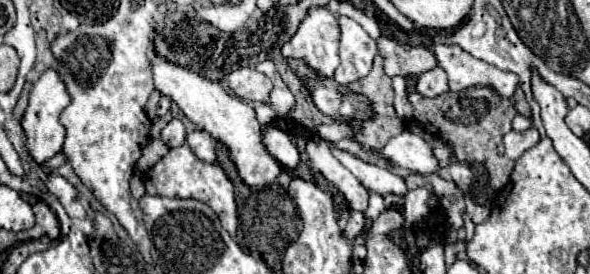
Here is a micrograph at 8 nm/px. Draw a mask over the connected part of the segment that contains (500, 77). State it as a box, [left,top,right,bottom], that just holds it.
[436,45,518,99]

